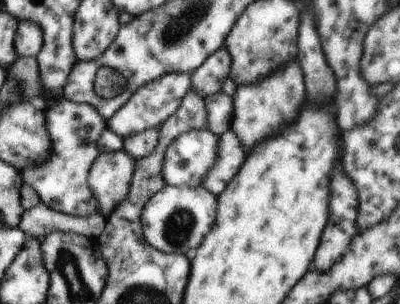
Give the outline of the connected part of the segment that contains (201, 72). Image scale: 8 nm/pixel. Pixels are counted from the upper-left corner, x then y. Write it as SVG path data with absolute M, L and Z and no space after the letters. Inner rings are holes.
M222 46L214 54L203 62L201 67L198 67L193 73L190 74L190 89L198 93L203 99L214 96L221 92L221 85L227 77L230 77L230 66L232 65L232 57L225 46Z

